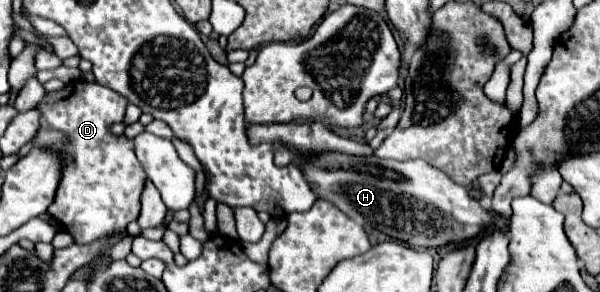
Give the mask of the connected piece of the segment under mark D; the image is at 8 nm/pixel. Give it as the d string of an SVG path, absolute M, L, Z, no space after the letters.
M69 84L67 88L59 92L47 92L37 106L43 112L41 118L41 130L37 132L35 146L49 146L65 152L65 172L61 178L61 184L57 188L57 196L53 204L49 206L49 216L57 218L59 224L75 238L77 244L89 244L93 240L99 240L103 236L109 236L117 230L125 230L131 220L137 220L139 210L141 210L141 192L145 184L145 172L143 166L139 164L135 150L133 150L133 140L125 136L113 136L111 126L121 122L125 116L125 98L111 88L105 88L101 84Z

